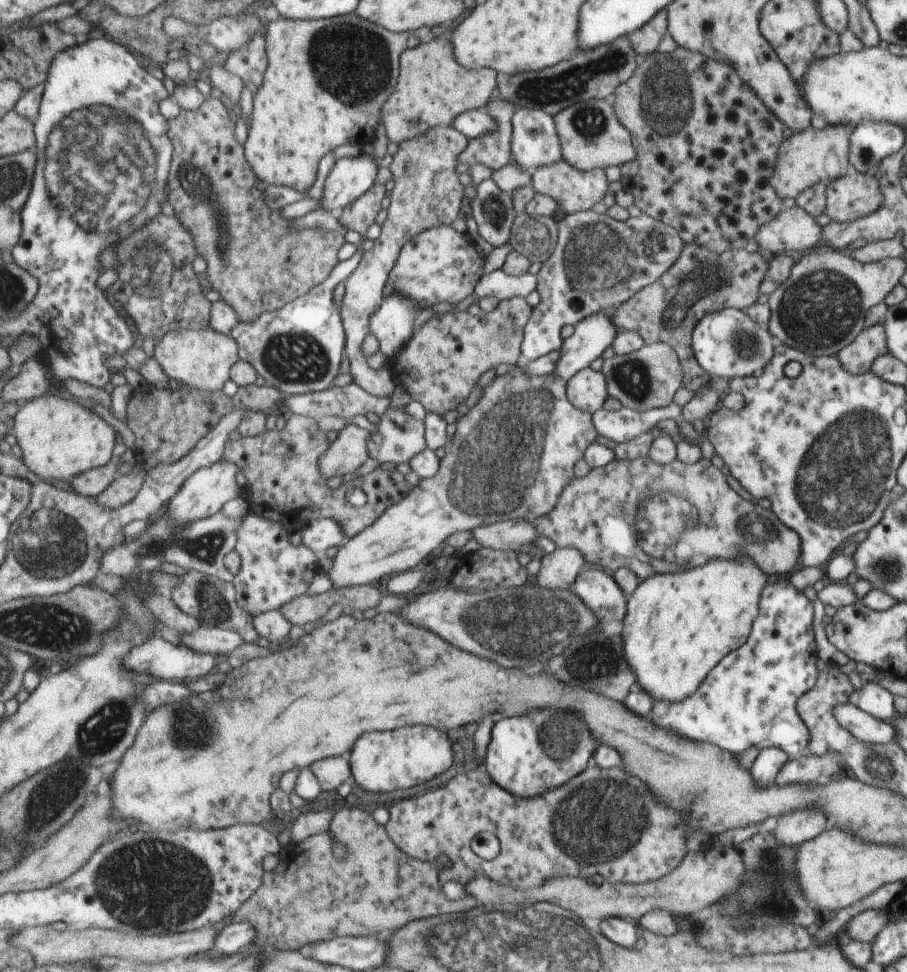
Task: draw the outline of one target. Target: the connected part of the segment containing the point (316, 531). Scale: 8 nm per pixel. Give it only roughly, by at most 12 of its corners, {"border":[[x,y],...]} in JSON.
{"border":[[335,519],[305,526],[304,544],[321,555],[347,536]]}

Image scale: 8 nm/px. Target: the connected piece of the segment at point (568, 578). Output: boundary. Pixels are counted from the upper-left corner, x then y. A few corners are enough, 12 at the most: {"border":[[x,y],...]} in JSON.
{"border":[[557,547],[541,558],[533,583],[566,591],[584,566],[575,548]]}

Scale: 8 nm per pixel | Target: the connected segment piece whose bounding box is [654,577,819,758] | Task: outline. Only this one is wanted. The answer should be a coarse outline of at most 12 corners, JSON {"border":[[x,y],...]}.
{"border":[[768,583],[751,636],[654,722],[732,752],[807,753],[814,606]]}

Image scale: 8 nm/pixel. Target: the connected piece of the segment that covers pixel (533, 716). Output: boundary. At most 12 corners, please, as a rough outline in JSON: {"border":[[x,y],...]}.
{"border":[[534,710],[494,724],[482,762],[539,797],[594,764],[578,716]]}

